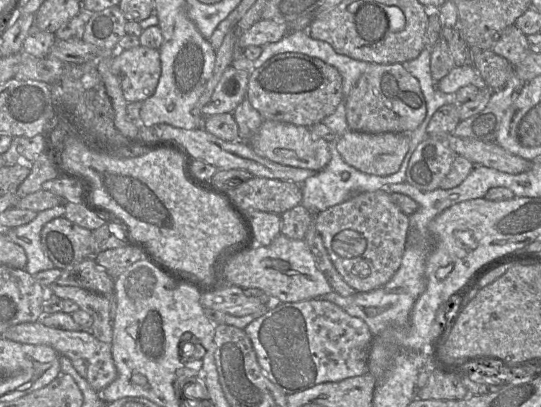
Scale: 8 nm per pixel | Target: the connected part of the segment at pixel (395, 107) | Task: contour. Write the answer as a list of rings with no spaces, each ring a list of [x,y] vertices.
[[[376,64],[368,68],[352,88],[346,103],[346,119],[352,131],[383,134],[409,134],[424,121],[427,105],[419,81],[405,67],[405,64]]]

